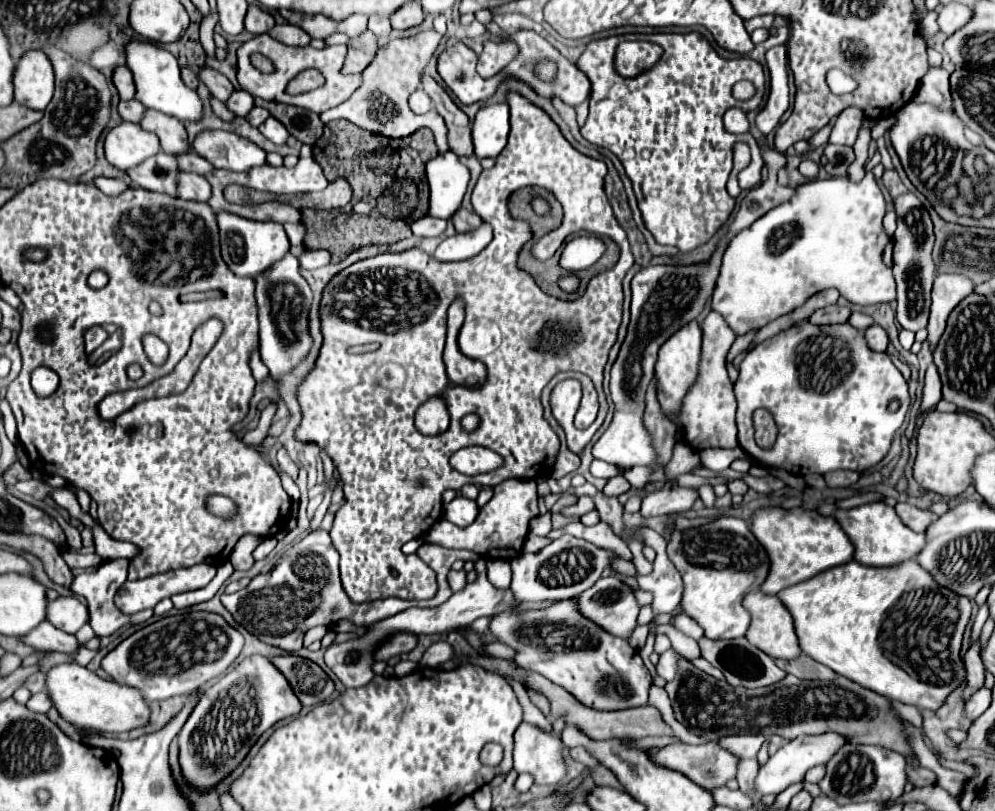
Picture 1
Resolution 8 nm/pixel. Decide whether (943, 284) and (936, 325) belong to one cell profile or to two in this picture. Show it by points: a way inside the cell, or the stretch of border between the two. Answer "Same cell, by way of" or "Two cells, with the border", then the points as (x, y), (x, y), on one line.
Same cell, by way of (941, 305)

